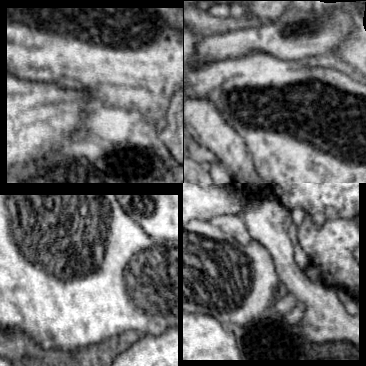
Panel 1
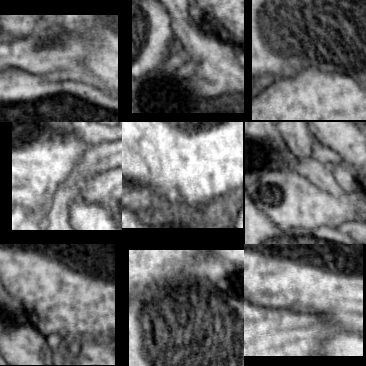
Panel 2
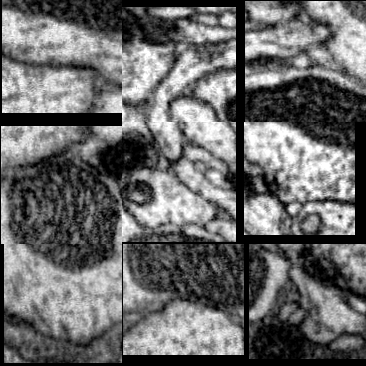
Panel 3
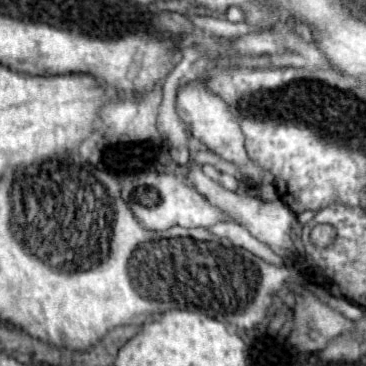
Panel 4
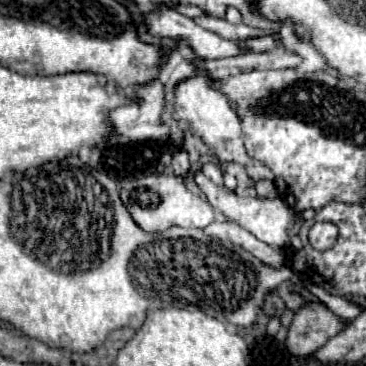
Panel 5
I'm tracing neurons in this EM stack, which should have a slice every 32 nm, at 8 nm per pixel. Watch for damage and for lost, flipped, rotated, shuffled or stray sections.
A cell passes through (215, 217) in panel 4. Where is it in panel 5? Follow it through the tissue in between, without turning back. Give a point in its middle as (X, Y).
(155, 202)

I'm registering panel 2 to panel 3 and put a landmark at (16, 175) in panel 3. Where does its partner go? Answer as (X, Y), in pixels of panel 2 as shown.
(145, 300)

